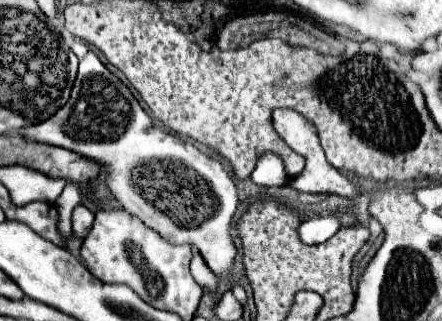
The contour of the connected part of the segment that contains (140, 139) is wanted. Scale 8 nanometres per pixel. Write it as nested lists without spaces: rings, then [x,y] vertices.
[[[94,52],[80,60],[70,100],[50,120],[20,130],[22,136],[74,150],[96,160],[108,174],[108,186],[122,208],[154,228],[170,244],[190,244],[202,254],[208,268],[228,280],[236,300],[244,304],[246,292],[230,274],[236,248],[230,236],[232,216],[238,208],[234,172],[210,158],[178,134],[156,128],[132,92],[100,62]]]

